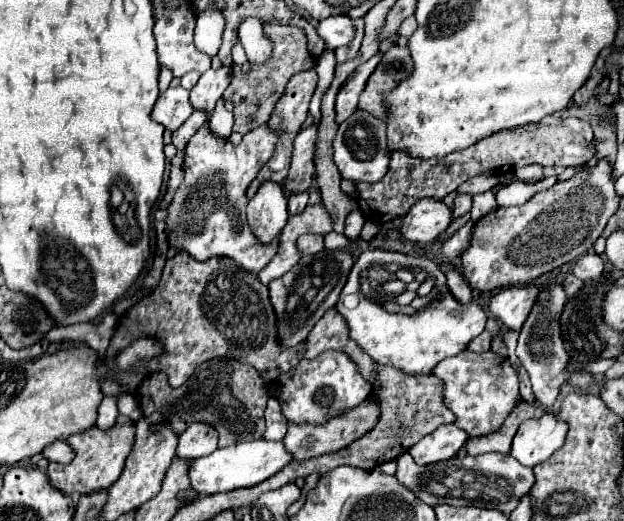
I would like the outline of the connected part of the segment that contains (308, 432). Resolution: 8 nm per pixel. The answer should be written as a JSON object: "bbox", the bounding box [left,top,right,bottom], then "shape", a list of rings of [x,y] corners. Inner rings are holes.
{"bbox":[282,396,380,462],"shape":[[[368,396],[368,400],[360,402],[358,406],[344,412],[342,416],[328,420],[326,424],[290,424],[288,422],[288,432],[282,442],[284,442],[286,450],[294,454],[294,460],[300,460],[300,462],[310,460],[310,458],[322,456],[326,452],[336,452],[336,450],[346,448],[346,444],[352,444],[354,440],[358,440],[358,436],[364,436],[366,430],[378,422],[378,416],[380,416],[378,400],[374,400],[374,396]]]}

